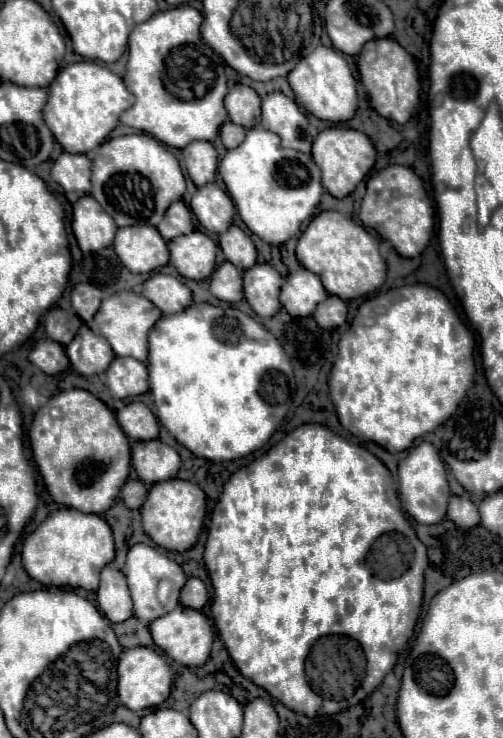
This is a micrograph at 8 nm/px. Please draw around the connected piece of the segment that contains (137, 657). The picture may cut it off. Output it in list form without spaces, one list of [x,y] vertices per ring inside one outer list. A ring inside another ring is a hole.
[[[133,647],[125,649],[119,659],[119,687],[117,695],[125,707],[131,711],[141,711],[147,707],[157,707],[161,705],[169,693],[171,693],[171,683],[173,683],[173,673],[169,663],[151,647]]]

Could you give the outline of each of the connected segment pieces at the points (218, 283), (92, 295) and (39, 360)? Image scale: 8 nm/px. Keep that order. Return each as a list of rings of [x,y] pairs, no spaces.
[[[225,261],[211,275],[211,293],[221,301],[239,303],[243,299],[243,285],[241,283],[243,283],[241,271],[235,265],[231,265],[229,261]]]
[[[81,283],[81,285],[73,287],[73,291],[71,291],[73,309],[85,323],[93,321],[93,315],[97,313],[101,299],[103,299],[101,289],[97,289],[95,285],[89,285],[89,283]]]
[[[41,339],[29,353],[29,361],[47,375],[57,375],[69,369],[69,357],[65,353],[65,347],[51,339]]]

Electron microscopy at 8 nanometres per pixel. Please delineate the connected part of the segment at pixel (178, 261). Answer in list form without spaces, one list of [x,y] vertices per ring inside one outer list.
[[[201,231],[181,235],[169,243],[171,263],[187,279],[207,279],[215,269],[217,245]]]

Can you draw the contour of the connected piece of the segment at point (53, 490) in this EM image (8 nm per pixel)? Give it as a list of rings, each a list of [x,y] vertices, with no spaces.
[[[69,389],[53,395],[47,405],[35,413],[29,429],[29,441],[33,449],[33,459],[43,475],[47,491],[57,503],[97,515],[105,513],[115,503],[131,469],[131,447],[127,435],[117,423],[115,413],[107,409],[107,405],[95,395],[85,389]]]

